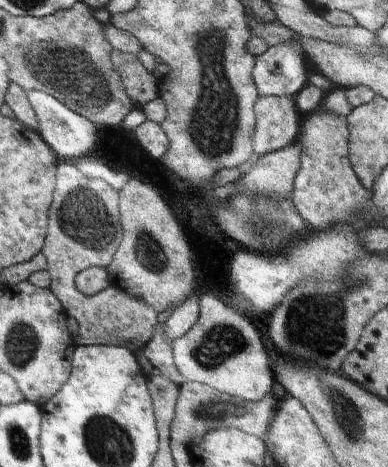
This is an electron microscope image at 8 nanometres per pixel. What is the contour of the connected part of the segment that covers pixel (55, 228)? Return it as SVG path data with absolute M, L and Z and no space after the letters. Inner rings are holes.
M60 161L55 175L53 200L47 219L47 236L41 249L47 259L47 274L51 282L49 288L60 300L68 316L72 316L79 323L79 341L87 346L120 346L136 354L145 348L154 333L158 323L157 311L145 301L135 297L100 297L96 294L87 296L81 294L75 286L75 277L82 270L92 266L106 268L112 261L114 252L118 249L122 239L123 227L119 214L119 192L109 186L104 180L87 178L73 165Z

